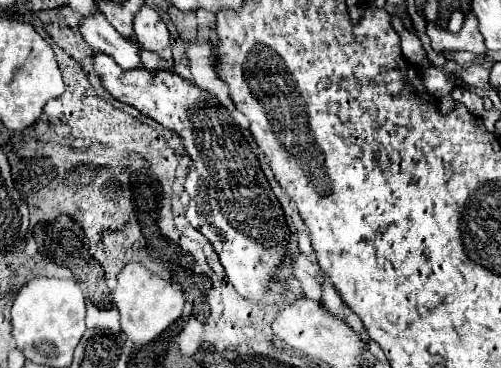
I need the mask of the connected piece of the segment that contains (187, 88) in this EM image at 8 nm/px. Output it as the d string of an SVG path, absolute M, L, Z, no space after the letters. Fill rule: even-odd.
M96 53L94 65L96 73L102 77L102 85L112 97L134 105L138 111L166 129L174 129L184 139L184 147L192 157L192 167L184 185L190 193L186 219L212 243L234 289L252 305L266 307L284 301L286 295L280 291L276 275L284 263L290 231L282 205L272 193L256 155L248 149L248 141L242 137L226 107L216 103L214 95L170 71L148 71L144 67L126 71L102 53Z

